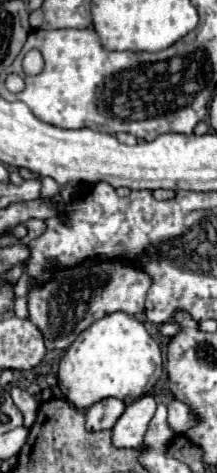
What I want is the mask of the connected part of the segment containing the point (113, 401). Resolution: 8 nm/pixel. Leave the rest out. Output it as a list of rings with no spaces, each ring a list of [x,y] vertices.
[[[105,398],[97,404],[93,404],[85,416],[87,416],[87,430],[89,432],[99,432],[99,430],[107,430],[113,428],[115,422],[119,420],[119,416],[123,414],[125,404],[117,398]]]

